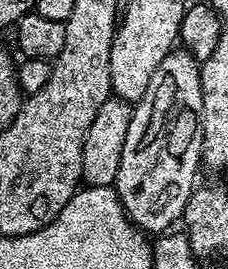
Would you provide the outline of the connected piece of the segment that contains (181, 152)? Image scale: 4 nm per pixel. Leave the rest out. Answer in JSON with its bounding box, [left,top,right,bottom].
[115,50,203,234]

